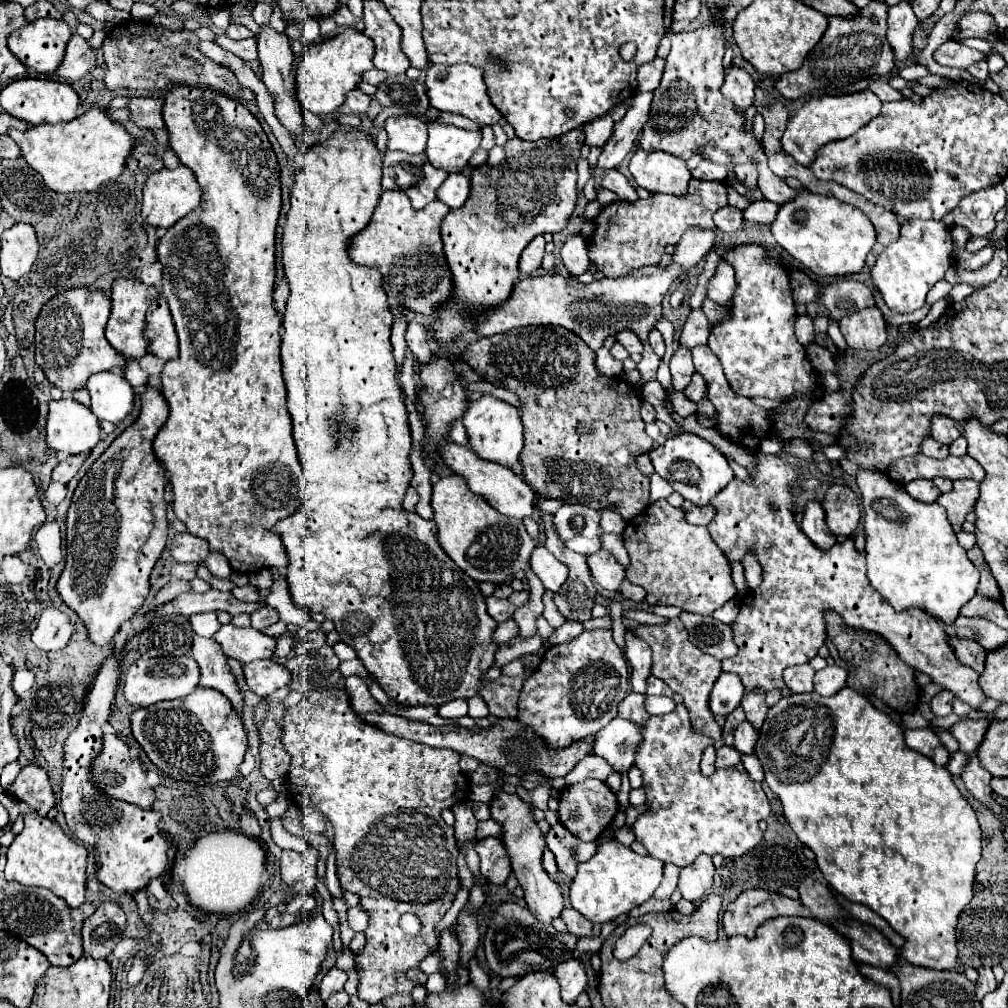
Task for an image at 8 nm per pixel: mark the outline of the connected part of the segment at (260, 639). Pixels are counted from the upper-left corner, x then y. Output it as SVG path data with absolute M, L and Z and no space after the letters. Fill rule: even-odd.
M232 623L222 625L214 639L220 643L226 657L240 661L242 665L256 659L272 659L276 649L276 639L252 629L252 627L236 627Z

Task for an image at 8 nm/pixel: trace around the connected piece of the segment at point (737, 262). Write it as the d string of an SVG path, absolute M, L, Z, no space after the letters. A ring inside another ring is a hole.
M760 245L728 249L722 257L734 267L738 287L730 305L732 315L724 323L712 327L708 347L720 359L732 391L748 399L768 397L782 401L790 401L798 393L816 393L820 389L820 375L794 337L796 313L784 265L766 257Z

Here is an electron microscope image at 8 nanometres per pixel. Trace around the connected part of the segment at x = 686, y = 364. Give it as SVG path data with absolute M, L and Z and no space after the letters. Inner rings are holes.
M678 345L670 359L670 373L672 373L672 387L674 391L682 391L694 373L694 363L692 363L692 351Z

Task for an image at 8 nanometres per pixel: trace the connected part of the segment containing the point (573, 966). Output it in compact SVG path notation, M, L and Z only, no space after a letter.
M568 959L556 967L558 983L560 983L560 995L564 1003L574 1003L576 997L586 987L586 969L578 959Z

